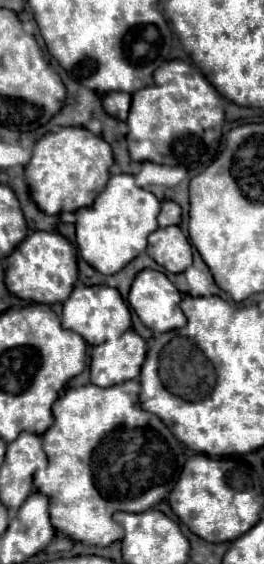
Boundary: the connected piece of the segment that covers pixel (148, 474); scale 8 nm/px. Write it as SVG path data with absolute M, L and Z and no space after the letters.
M129 380L111 388L87 384L65 390L53 406L55 424L43 434L43 450L51 462L45 470L35 472L35 490L49 498L55 530L85 544L109 546L121 540L123 528L113 520L113 512L143 512L157 506L181 472L181 444L157 416L143 412L137 392L123 388L139 388L139 382Z

